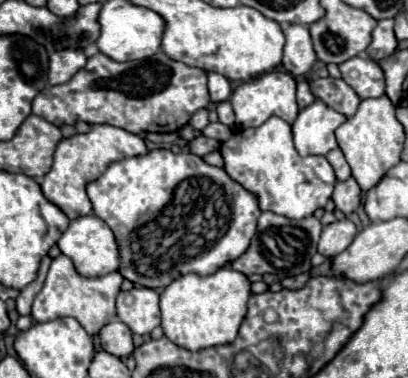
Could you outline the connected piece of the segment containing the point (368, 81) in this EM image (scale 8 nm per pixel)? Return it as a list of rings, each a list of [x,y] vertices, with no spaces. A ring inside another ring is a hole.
[[[366,55],[352,57],[340,65],[342,79],[358,93],[360,99],[370,99],[370,97],[382,97],[386,91],[384,83],[384,71],[380,65]]]

